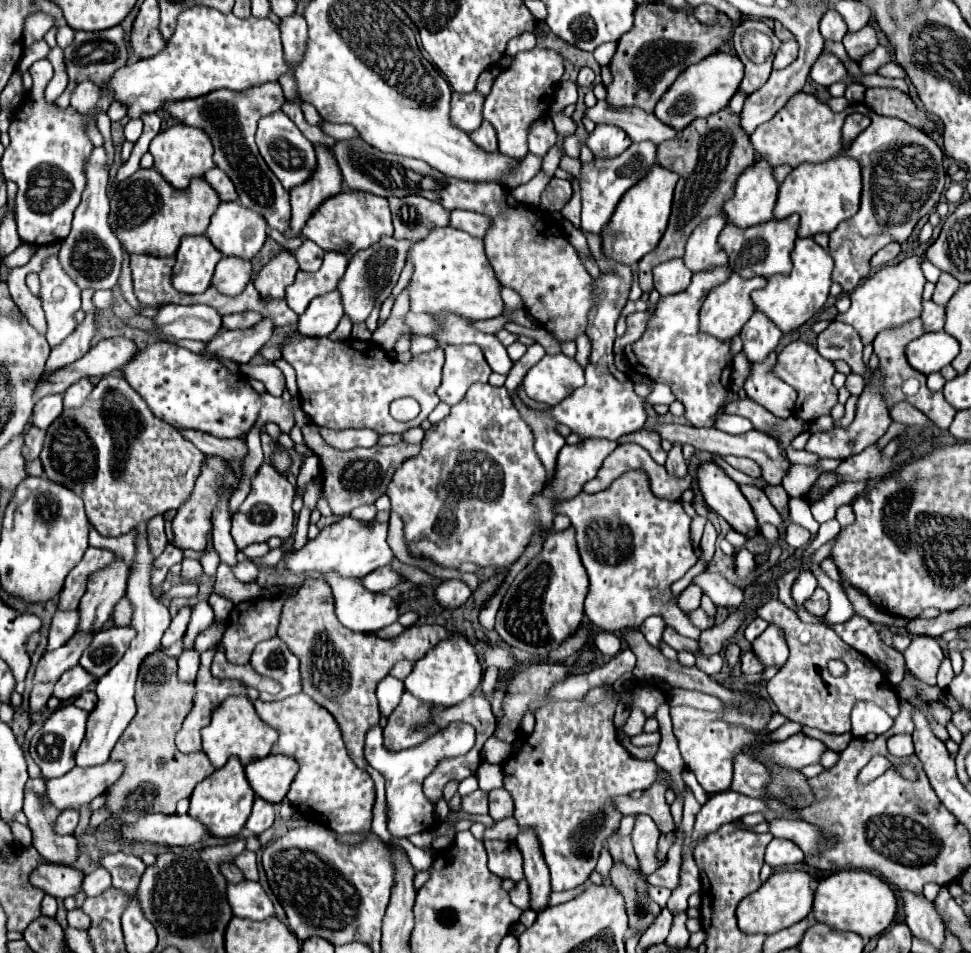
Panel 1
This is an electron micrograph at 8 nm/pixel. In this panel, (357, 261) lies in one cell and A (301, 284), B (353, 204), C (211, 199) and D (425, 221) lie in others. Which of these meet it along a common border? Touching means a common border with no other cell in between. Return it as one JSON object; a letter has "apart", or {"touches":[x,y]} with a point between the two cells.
{"A":{"touches":[342,275]},"B":{"touches":[369,247]},"C":"apart","D":{"touches":[401,239]}}

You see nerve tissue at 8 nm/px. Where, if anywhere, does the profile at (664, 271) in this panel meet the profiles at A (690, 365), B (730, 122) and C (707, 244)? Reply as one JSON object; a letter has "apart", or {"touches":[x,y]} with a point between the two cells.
{"A":{"touches":[681,290]},"B":{"touches":[661,263]},"C":{"touches":[686,265]}}

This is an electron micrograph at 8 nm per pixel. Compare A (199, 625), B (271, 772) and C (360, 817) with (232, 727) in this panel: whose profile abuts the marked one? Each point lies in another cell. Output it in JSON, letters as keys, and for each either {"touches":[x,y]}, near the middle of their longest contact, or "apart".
{"A":"apart","B":{"touches":[258,759]},"C":{"touches":[267,723]}}

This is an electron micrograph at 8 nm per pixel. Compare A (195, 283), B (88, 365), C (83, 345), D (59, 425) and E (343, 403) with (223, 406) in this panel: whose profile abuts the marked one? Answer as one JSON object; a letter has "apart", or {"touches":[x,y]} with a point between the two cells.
{"A":"apart","B":{"touches":[131,360]},"C":"apart","D":{"touches":[147,404]},"E":"apart"}

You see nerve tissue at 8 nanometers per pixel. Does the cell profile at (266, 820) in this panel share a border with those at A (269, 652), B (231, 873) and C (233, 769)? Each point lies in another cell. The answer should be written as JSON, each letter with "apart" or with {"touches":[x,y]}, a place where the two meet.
{"A":"apart","B":"apart","C":{"touches":[250,811]}}

